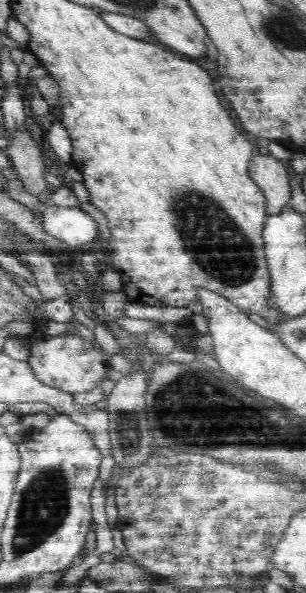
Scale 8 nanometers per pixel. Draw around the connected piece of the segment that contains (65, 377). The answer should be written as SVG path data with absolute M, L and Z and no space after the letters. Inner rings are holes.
M67 331L63 335L48 336L46 340L37 341L30 346L28 365L35 376L44 384L56 389L74 393L88 393L108 379L110 357L96 342L84 340L78 334Z

